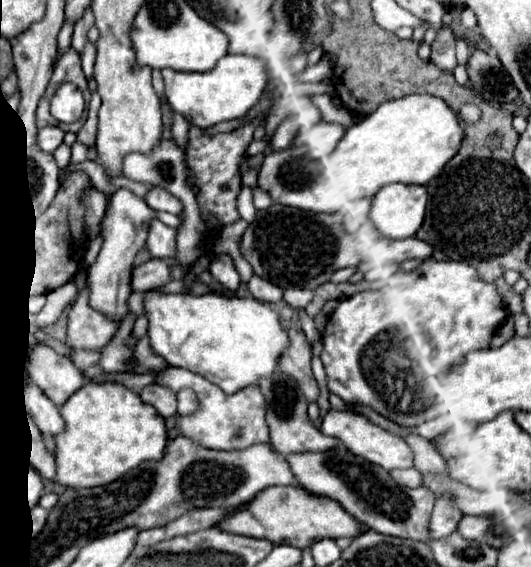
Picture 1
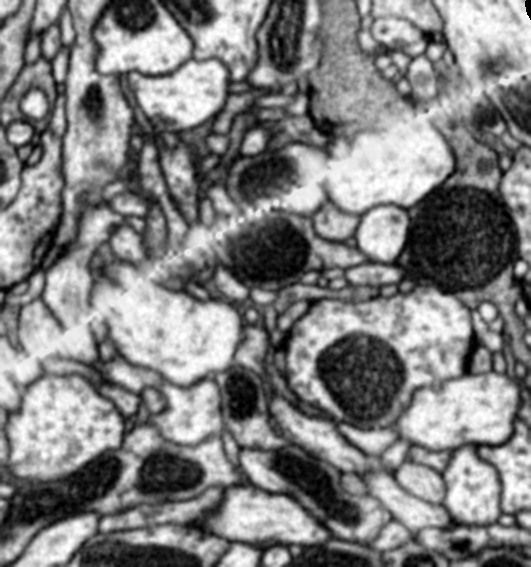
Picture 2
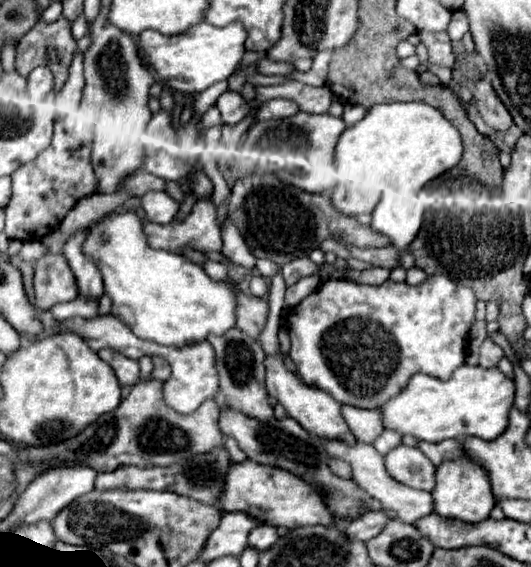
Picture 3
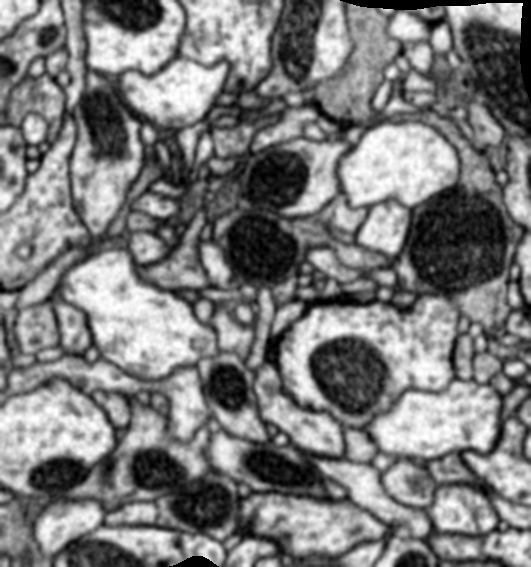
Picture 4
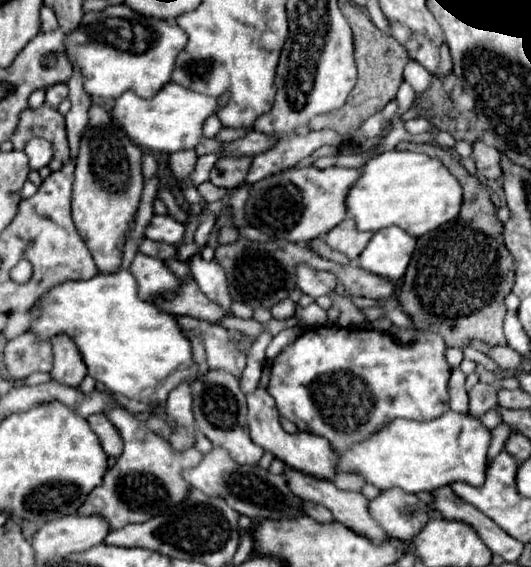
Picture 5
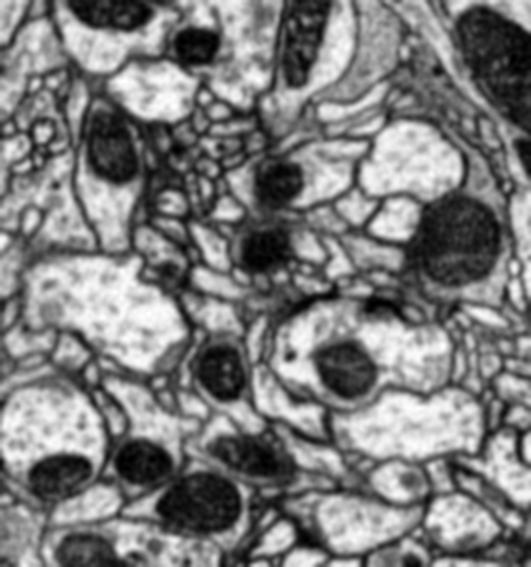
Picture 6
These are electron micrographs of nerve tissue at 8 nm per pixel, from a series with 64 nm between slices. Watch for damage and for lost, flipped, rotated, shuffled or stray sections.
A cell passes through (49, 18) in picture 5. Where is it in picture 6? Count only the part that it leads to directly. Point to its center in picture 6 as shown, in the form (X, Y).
(38, 7)

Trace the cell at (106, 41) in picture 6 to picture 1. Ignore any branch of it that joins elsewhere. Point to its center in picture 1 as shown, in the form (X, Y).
(166, 33)

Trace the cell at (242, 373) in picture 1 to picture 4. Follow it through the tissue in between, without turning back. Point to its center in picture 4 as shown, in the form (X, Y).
(148, 332)

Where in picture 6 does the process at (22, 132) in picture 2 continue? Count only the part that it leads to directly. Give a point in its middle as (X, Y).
(43, 132)

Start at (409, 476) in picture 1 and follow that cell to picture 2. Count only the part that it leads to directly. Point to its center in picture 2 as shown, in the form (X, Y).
(352, 484)

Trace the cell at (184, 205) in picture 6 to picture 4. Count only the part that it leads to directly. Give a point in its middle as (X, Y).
(164, 208)

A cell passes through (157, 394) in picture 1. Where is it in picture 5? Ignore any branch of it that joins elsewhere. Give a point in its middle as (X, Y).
(111, 443)

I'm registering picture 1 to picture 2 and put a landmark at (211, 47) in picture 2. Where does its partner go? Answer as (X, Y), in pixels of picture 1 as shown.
(242, 41)

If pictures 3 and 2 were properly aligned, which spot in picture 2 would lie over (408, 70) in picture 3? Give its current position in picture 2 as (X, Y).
(391, 94)

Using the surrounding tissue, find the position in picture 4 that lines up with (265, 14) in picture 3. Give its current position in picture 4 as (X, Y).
(249, 45)

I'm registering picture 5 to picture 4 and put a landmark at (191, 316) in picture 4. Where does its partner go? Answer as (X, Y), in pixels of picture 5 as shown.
(187, 341)

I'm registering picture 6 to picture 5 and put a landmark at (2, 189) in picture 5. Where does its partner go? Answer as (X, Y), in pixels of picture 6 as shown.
(3, 167)

